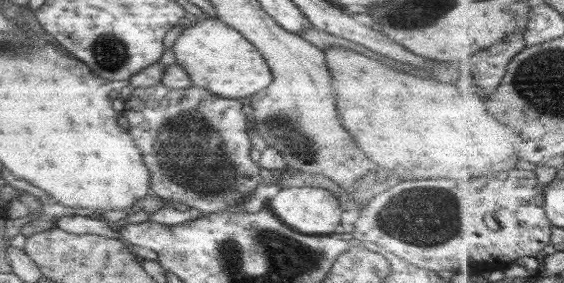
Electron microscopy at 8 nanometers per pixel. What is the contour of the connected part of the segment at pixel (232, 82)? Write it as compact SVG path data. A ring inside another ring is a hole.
M198 17L171 46L175 62L189 76L193 87L203 88L222 98L246 98L266 88L271 72L262 55L239 32L218 19Z

